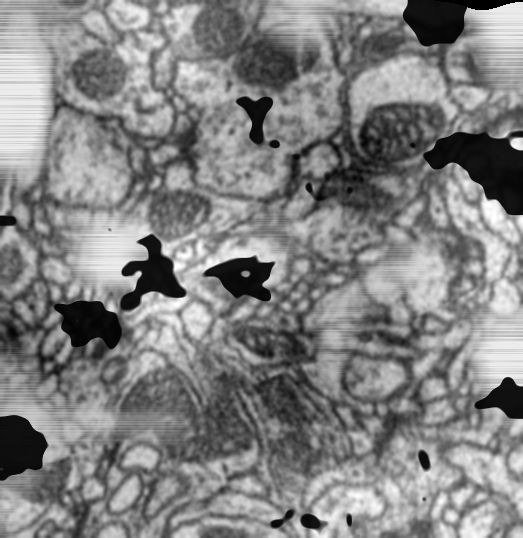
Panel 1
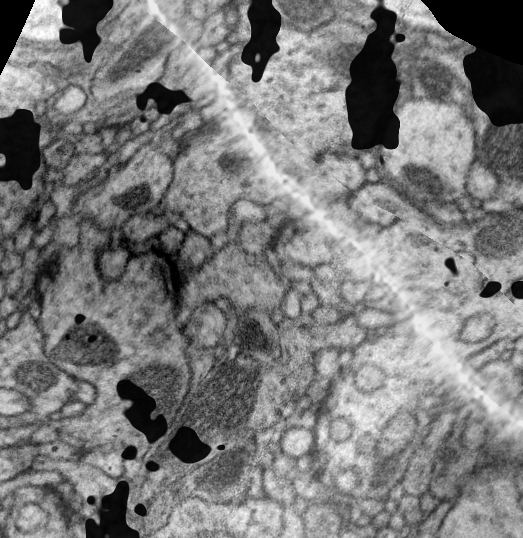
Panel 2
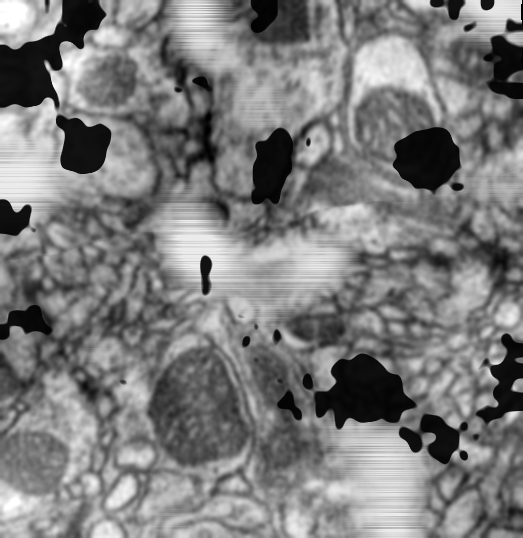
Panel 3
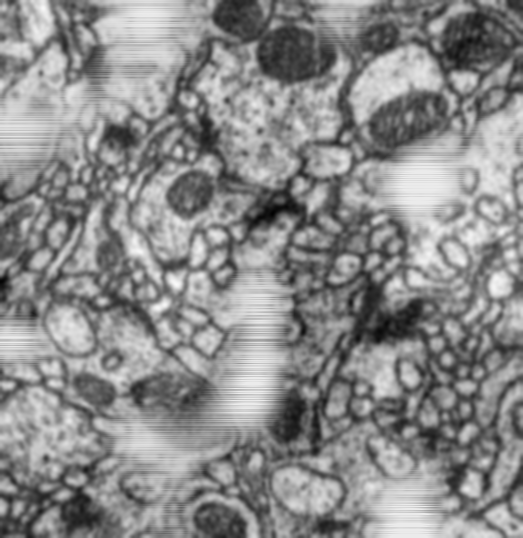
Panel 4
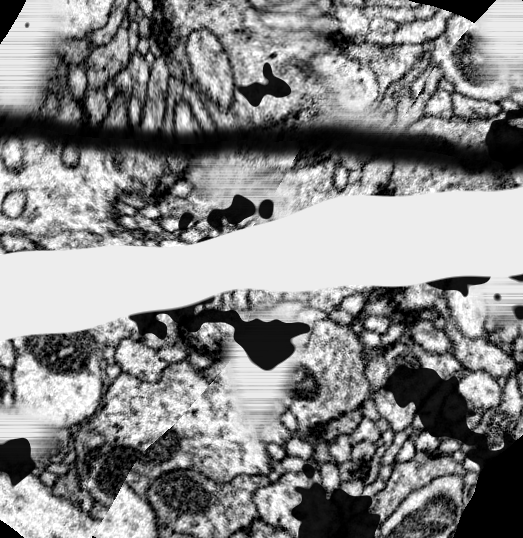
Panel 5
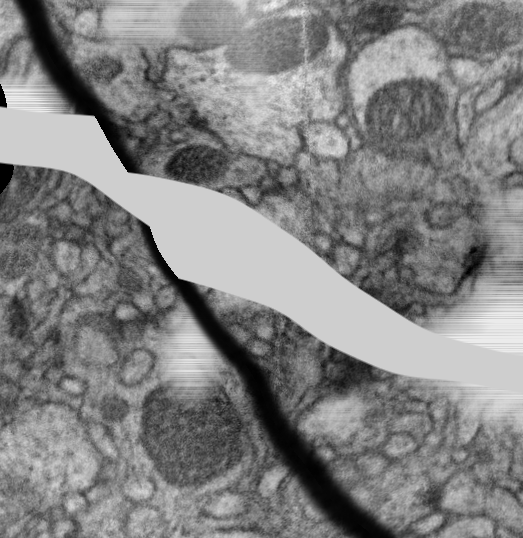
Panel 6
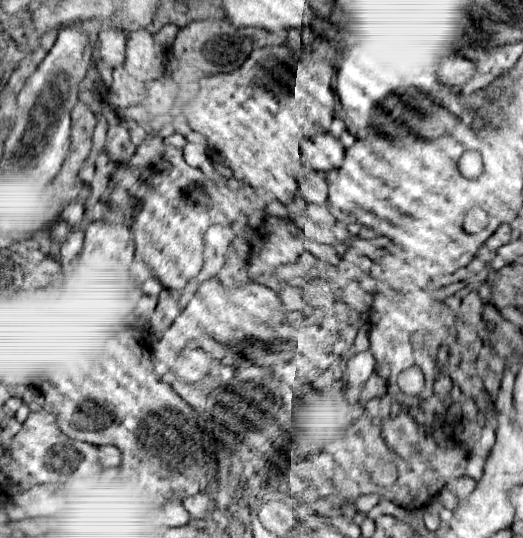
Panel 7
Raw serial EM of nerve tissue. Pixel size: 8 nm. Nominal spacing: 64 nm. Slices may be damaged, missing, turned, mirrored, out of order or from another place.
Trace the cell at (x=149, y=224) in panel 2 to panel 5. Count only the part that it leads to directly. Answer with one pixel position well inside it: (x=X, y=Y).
(x=424, y=333)

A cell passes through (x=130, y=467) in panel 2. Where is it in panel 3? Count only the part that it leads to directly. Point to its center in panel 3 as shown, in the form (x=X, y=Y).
(x=236, y=483)

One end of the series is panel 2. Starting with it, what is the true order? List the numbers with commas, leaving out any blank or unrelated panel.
2, 7, 5, 4, 6, 1, 3

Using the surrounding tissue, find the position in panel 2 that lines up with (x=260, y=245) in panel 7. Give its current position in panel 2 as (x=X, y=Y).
(x=289, y=237)

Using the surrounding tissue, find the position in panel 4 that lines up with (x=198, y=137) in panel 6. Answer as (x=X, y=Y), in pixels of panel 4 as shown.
(x=203, y=158)

